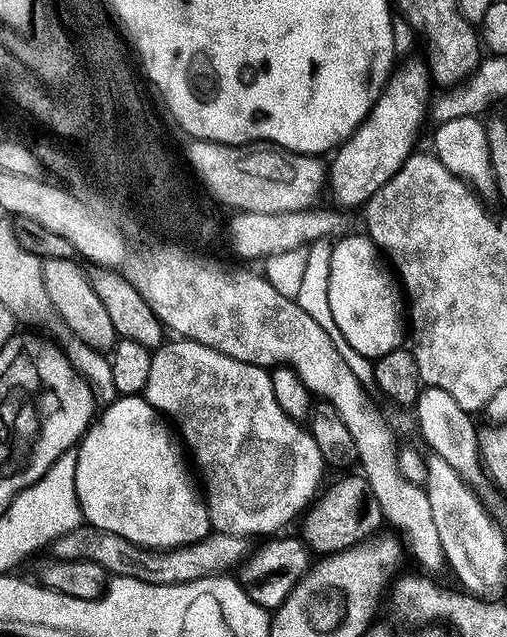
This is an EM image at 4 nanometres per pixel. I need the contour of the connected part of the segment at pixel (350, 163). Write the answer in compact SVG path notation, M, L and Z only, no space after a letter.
M418 61L406 63L402 67L400 65L391 74L382 89L382 93L376 99L372 111L368 111L368 115L362 120L360 127L356 127L353 135L333 150L334 162L331 160L328 165L328 197L330 193L331 199L335 201L335 203L333 202L335 206L346 211L351 211L350 209L356 208L357 205L358 208L365 206L370 197L376 195L376 191L380 191L380 187L384 187L384 183L388 183L388 179L392 179L392 175L396 175L396 171L400 171L402 164L415 152L414 140L417 139L422 124L428 121L428 110L432 95L432 92L430 93L432 82L429 76L429 68L425 62Z

